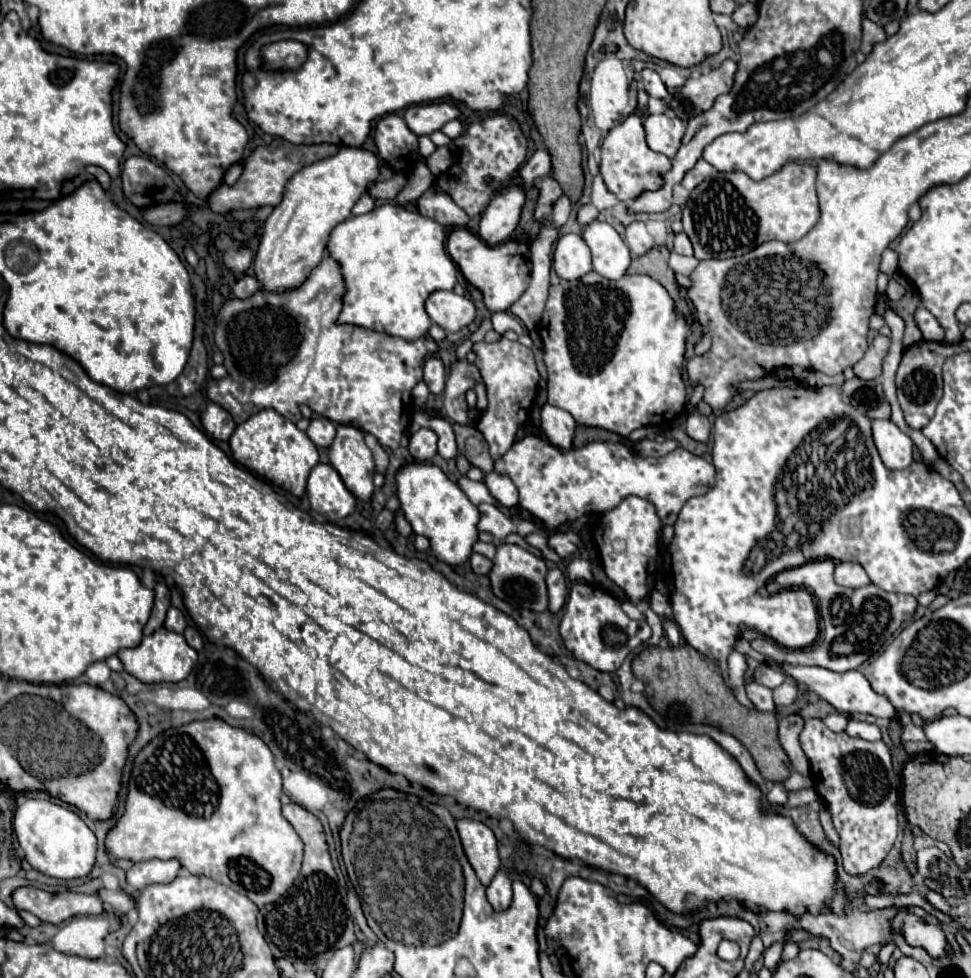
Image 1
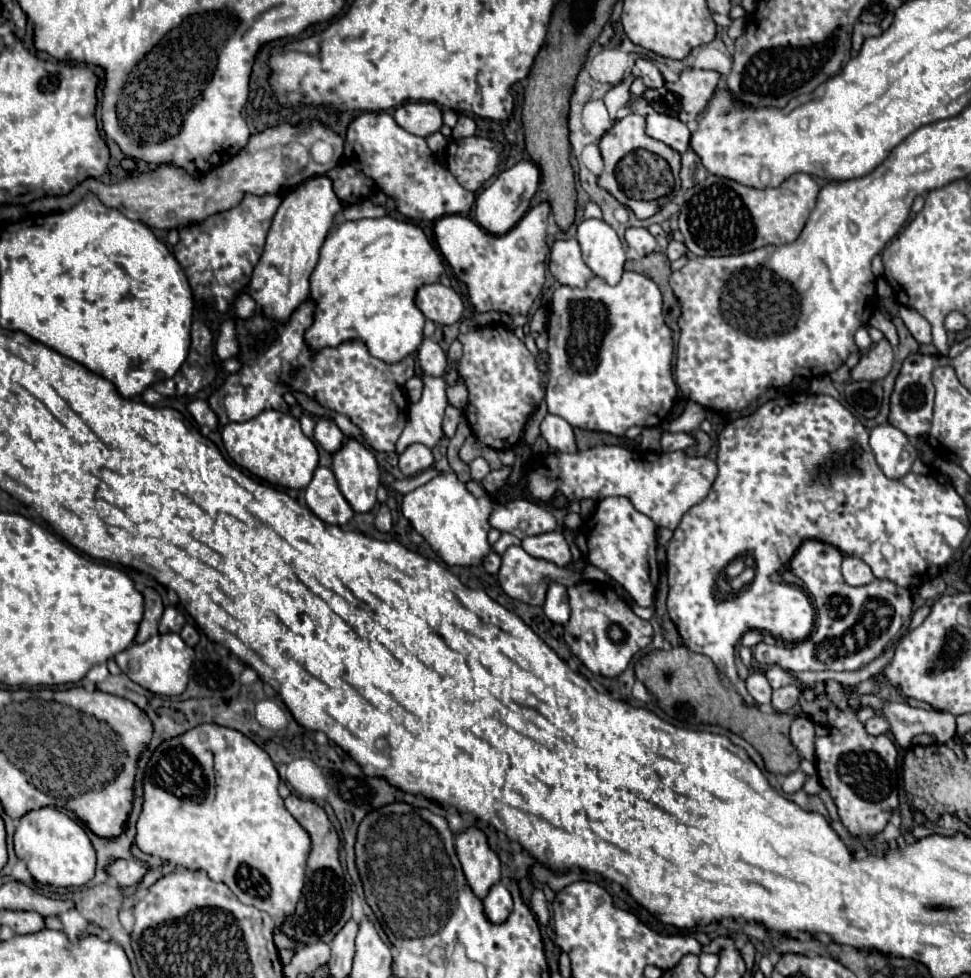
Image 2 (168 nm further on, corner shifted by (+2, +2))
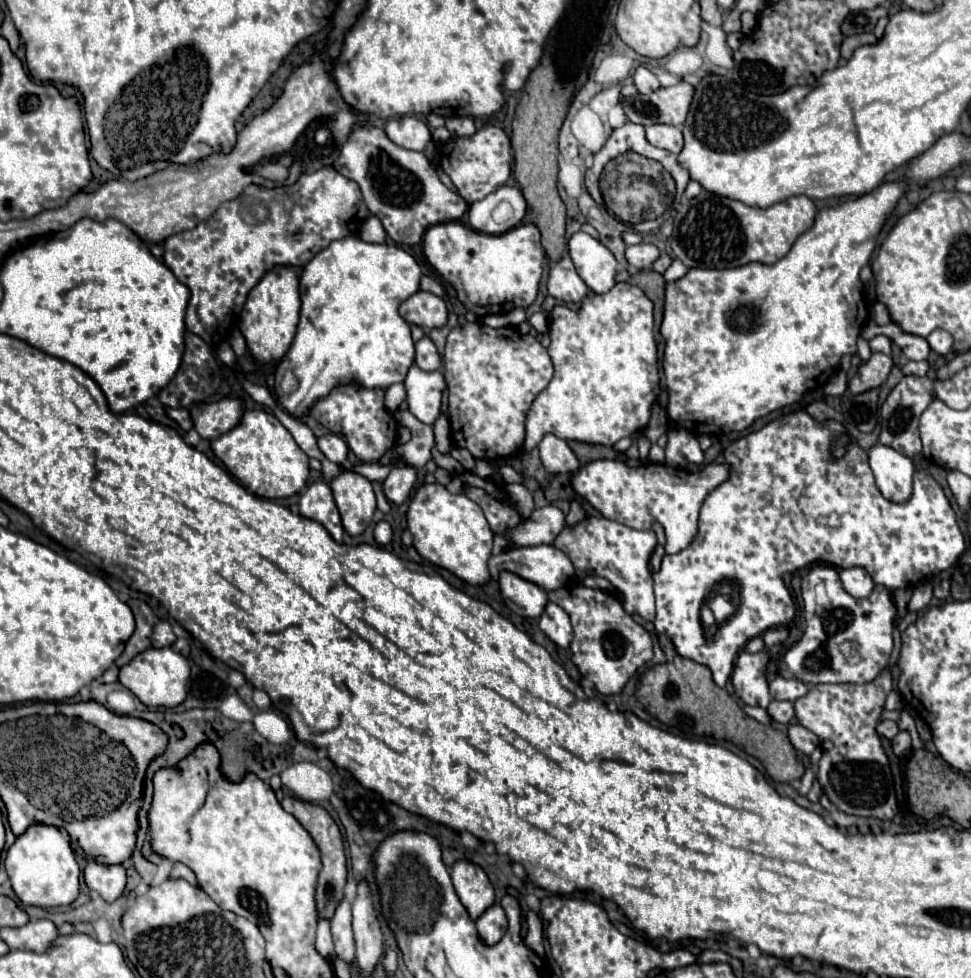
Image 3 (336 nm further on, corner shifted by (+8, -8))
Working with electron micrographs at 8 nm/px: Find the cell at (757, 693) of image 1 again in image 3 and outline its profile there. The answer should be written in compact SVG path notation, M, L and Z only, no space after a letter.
M777 644L757 654L747 654L747 652L739 654L731 682L735 686L735 694L739 696L743 704L761 706L761 708L769 706L771 694L769 694L769 686L765 678L765 666L767 666L769 656L775 656L781 650L783 648Z

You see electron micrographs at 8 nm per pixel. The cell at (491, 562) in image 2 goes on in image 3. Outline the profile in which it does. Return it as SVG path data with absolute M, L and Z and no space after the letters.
M527 546L527 548L511 548L501 552L499 556L491 556L489 572L491 578L497 580L501 570L509 570L545 590L557 590L567 586L575 578L575 568L567 554L557 550L555 546Z

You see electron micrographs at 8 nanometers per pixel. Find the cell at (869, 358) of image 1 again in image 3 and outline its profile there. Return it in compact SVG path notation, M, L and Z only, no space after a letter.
M873 352L871 358L867 362L863 362L859 366L857 374L849 380L849 390L853 394L861 394L861 392L867 392L871 388L881 386L889 376L891 366L893 366L891 356L881 354L881 352Z

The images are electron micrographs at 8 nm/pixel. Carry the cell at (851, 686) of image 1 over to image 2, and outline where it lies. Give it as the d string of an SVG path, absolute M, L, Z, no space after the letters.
M847 688L849 704L853 706L871 706L875 710L881 710L885 718L891 722L891 732L895 736L895 742L901 748L909 748L911 740L919 734L931 734L937 738L937 742L947 742L955 736L955 716L939 712L939 710L921 710L911 708L909 704L897 704L897 702L885 702L879 696L857 696L851 688Z

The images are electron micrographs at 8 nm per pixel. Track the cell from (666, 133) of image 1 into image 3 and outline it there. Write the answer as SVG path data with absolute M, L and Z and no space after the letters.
M653 124L645 128L647 140L663 150L669 150L673 154L679 154L683 148L683 134L681 128L669 126L669 124Z

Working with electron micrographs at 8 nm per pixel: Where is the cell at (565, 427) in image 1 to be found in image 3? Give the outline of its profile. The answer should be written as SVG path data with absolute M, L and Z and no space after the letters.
M545 434L539 442L539 454L545 470L549 474L567 474L579 468L577 456L571 452L565 440L557 438L555 434Z

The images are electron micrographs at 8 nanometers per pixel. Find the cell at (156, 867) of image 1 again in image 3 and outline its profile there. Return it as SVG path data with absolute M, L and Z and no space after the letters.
M89 862L85 866L85 884L95 890L97 894L101 894L103 900L113 902L117 900L127 886L127 874L125 868L119 866L105 866L99 862Z

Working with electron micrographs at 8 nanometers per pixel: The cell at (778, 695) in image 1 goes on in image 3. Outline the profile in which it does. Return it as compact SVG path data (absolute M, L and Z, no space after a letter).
M773 700L767 708L769 716L775 720L775 722L791 722L793 716L795 716L795 710L793 710L793 704L791 702L781 702L781 700Z

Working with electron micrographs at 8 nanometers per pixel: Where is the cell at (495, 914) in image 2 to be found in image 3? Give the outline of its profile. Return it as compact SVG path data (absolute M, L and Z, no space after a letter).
M495 902L491 908L487 908L479 918L477 918L477 930L479 936L485 944L495 944L501 940L501 936L507 930L507 916L499 902Z

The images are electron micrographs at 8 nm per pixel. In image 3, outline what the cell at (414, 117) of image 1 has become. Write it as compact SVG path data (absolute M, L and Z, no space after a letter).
M397 116L385 124L387 136L401 148L423 150L431 142L429 124L417 116Z

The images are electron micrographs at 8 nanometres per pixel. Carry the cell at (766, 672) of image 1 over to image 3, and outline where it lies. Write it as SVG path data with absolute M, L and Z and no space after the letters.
M777 676L771 684L769 684L769 692L775 700L787 700L787 702L795 702L797 698L801 698L803 694L807 694L807 686L799 680L787 680Z

